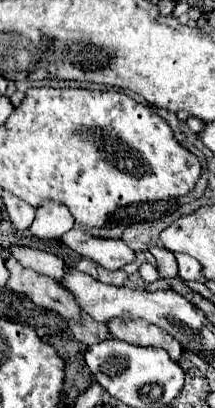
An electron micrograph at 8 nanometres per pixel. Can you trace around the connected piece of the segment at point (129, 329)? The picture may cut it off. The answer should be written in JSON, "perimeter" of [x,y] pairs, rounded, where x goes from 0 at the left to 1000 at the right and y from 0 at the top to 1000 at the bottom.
{"perimeter":[[[516,784],[507,789],[516,824],[544,833],[572,833],[591,843],[637,843],[637,848],[702,848],[702,853],[758,853],[795,873],[805,887],[833,887],[842,877],[842,843],[795,828],[767,809],[749,809],[721,794],[693,794],[674,784]]]}

